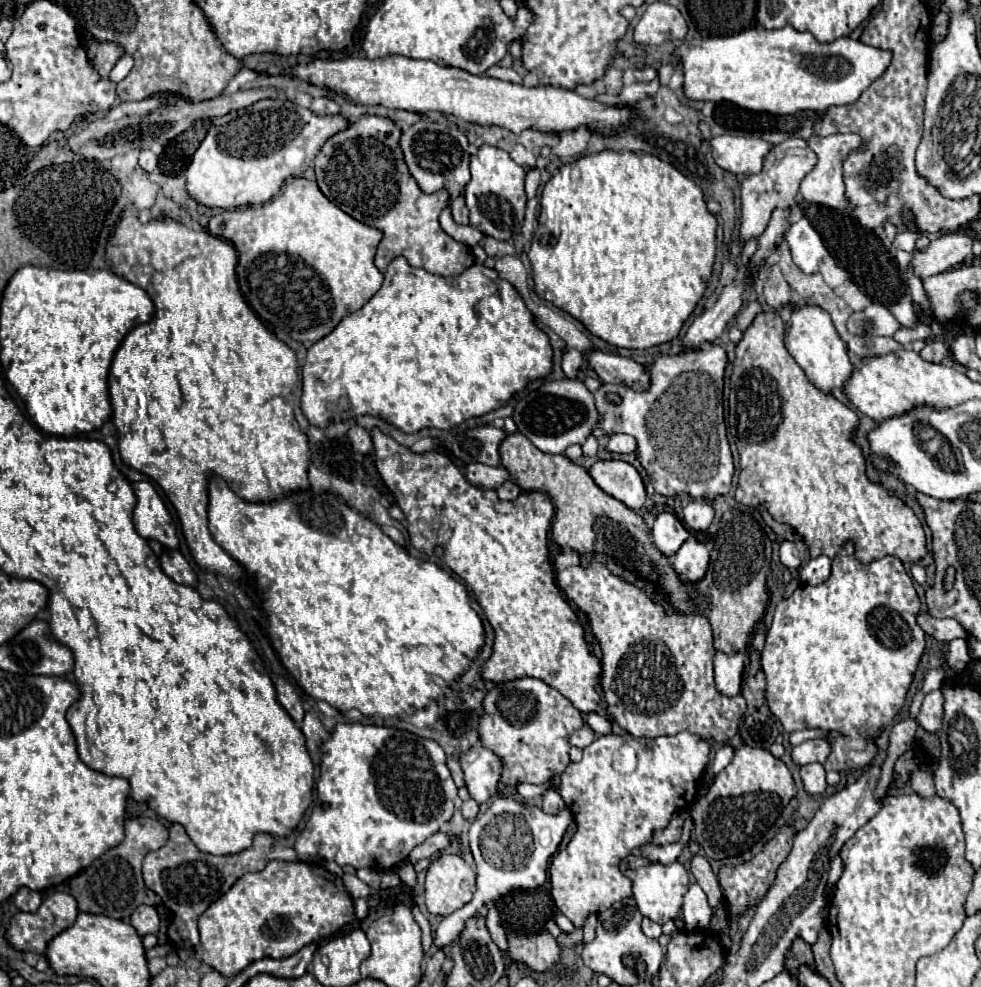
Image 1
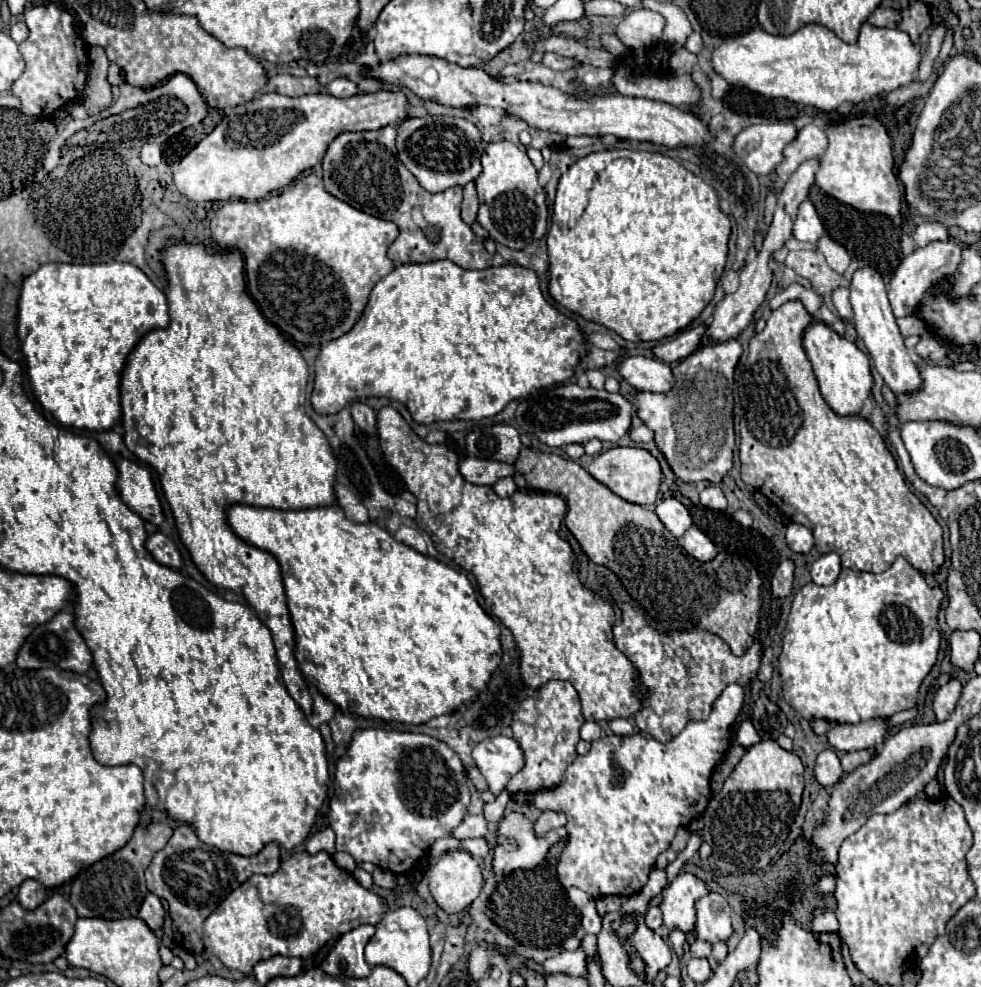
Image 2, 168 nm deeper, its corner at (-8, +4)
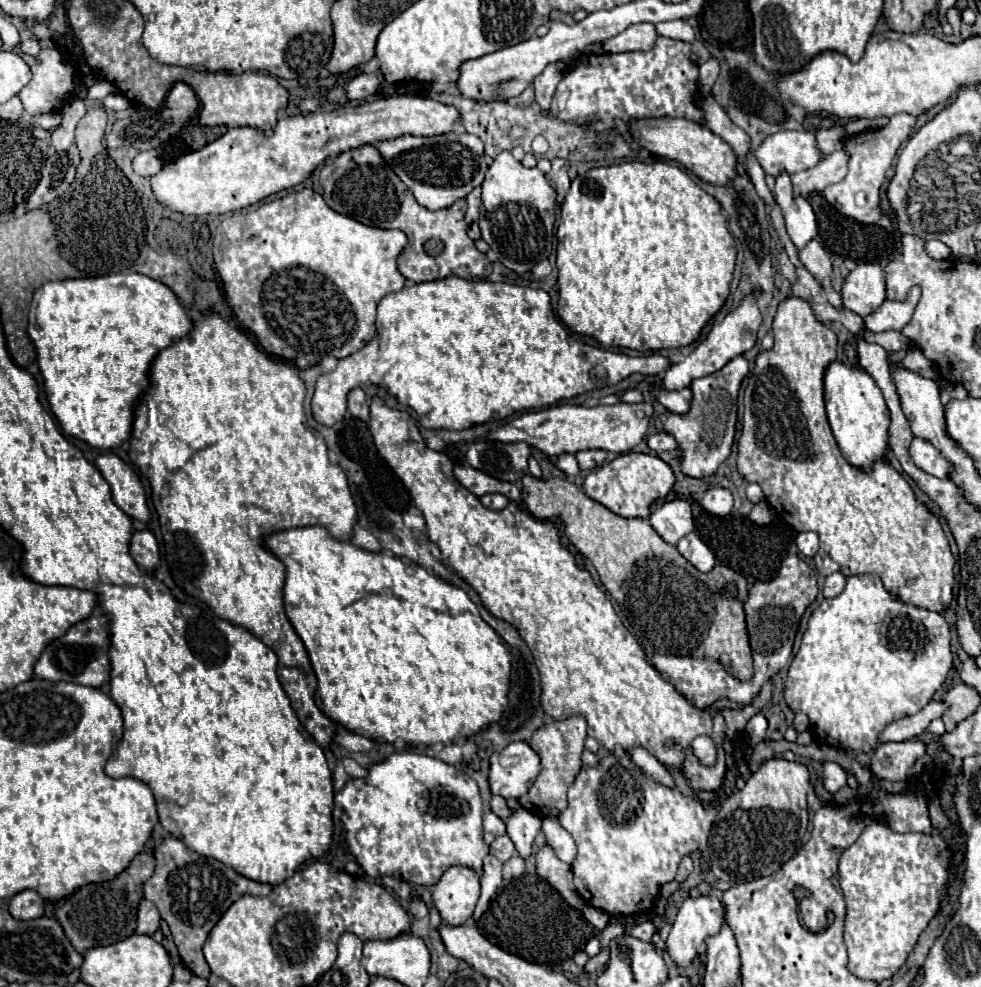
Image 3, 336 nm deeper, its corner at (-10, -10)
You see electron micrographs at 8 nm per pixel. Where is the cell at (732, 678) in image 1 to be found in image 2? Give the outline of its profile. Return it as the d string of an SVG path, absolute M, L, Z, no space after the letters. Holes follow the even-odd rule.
M731 684L723 690L721 698L717 698L717 702L713 704L713 710L711 710L711 716L705 720L705 722L689 722L685 726L685 730L675 736L673 740L669 742L659 742L655 738L645 738L643 734L631 734L631 736L617 736L617 734L611 734L611 736L605 736L605 738L599 738L591 744L591 750L585 754L585 756L577 756L577 760L567 768L567 776L565 776L565 782L561 786L557 786L555 790L545 790L545 792L537 792L535 794L535 804L537 808L541 810L565 810L565 816L567 816L567 832L569 832L569 842L567 842L567 848L561 852L559 856L559 864L557 864L557 878L561 882L561 886L565 890L569 890L571 886L575 888L581 888L585 890L589 896L593 898L599 898L599 896L631 896L631 894L637 894L645 884L647 884L647 876L649 876L649 870L655 866L655 860L657 856L669 848L671 840L675 838L675 832L679 826L687 826L693 818L699 818L705 808L707 808L707 802L711 798L711 788L709 788L709 780L711 780L711 772L713 768L723 760L727 748L729 748L729 726L735 722L735 716L739 714L743 706L743 686L741 684Z

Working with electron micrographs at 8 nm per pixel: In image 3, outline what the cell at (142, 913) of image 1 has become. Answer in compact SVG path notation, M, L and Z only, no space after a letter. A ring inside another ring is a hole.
M141 900L139 902L139 912L137 912L137 934L153 934L159 928L159 912L155 908L153 902L149 900Z

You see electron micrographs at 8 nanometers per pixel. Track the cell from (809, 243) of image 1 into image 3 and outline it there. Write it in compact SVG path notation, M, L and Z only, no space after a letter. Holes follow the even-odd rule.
M785 170L777 176L773 192L775 192L777 204L785 216L787 232L789 232L793 244L797 248L803 248L811 238L817 236L817 220L815 220L811 204L805 198L795 196L791 176Z

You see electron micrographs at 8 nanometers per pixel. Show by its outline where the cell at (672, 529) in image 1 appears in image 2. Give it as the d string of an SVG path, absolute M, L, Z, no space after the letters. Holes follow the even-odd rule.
M675 498L661 500L657 504L657 508L655 508L655 514L659 516L659 520L665 524L665 528L675 538L681 538L693 526L693 520L691 520L689 510L679 500L675 500Z

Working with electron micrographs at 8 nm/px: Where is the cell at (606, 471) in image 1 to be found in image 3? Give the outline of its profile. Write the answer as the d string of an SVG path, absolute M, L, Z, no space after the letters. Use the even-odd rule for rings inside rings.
M629 452L591 470L583 480L583 492L623 518L647 518L651 514L651 504L659 498L665 498L673 484L675 472L667 462L653 454Z

